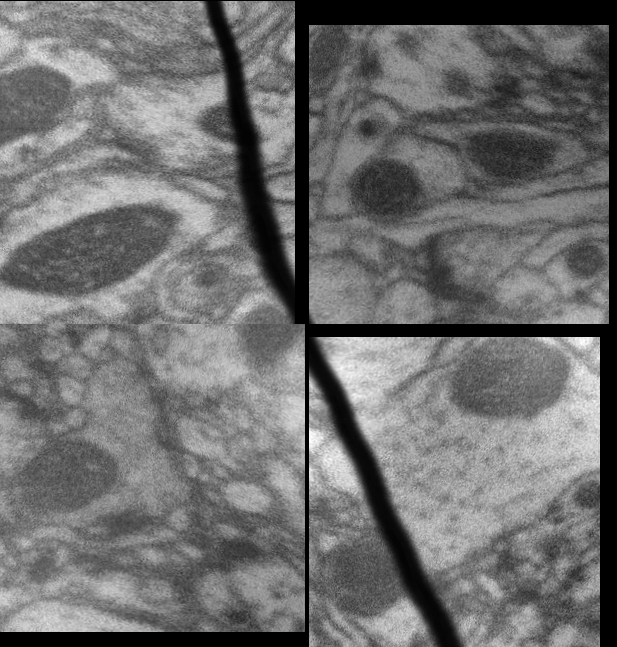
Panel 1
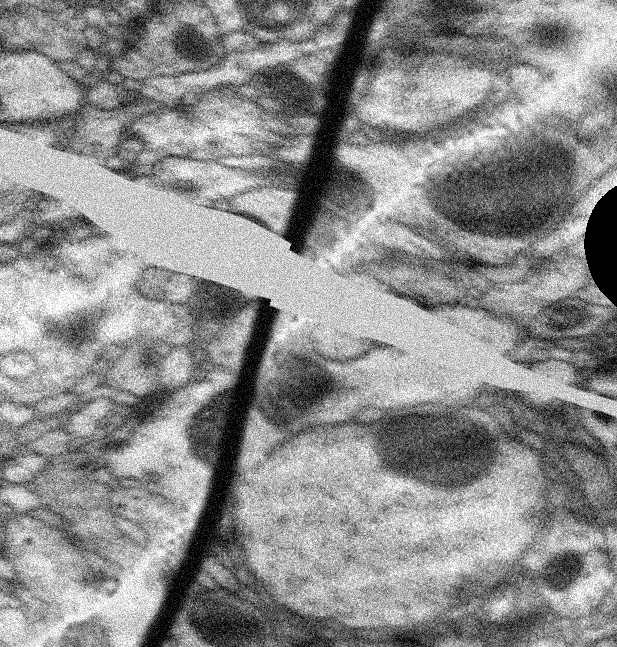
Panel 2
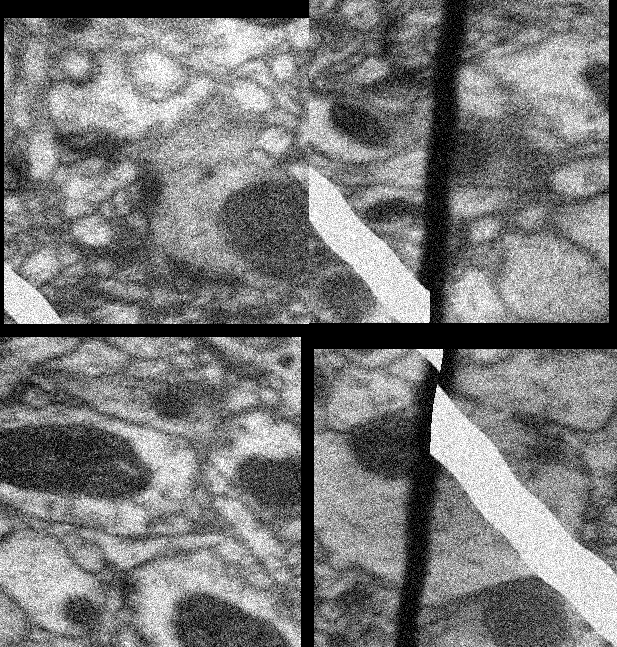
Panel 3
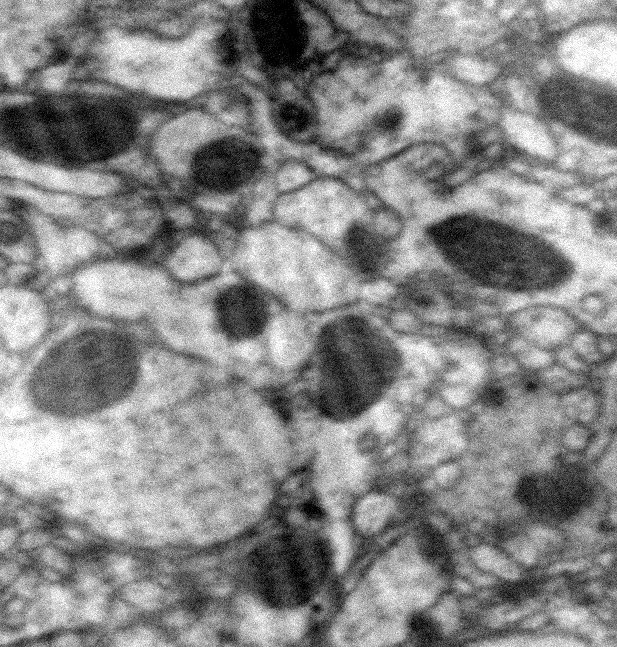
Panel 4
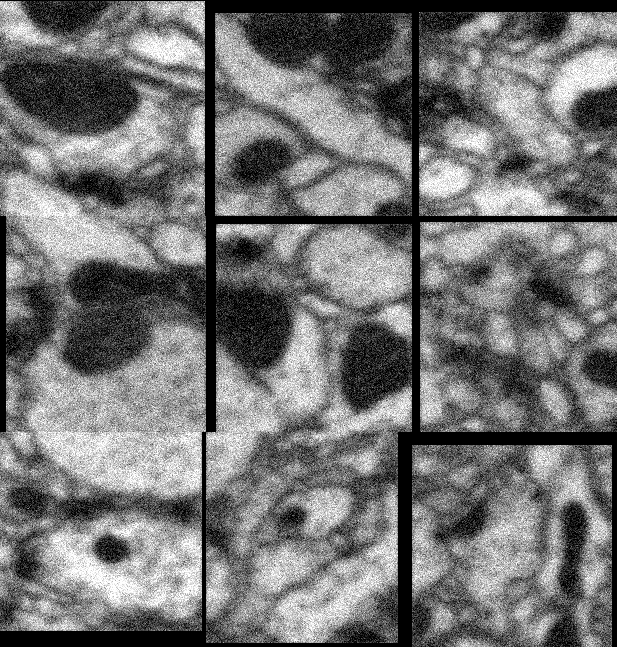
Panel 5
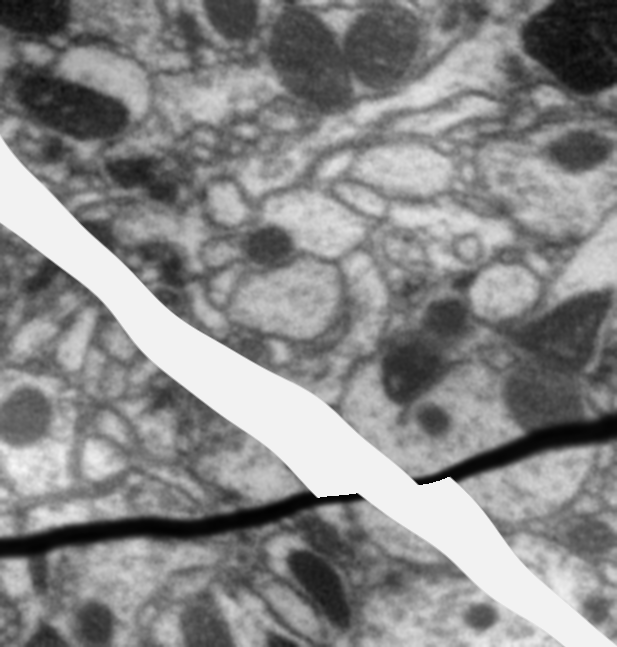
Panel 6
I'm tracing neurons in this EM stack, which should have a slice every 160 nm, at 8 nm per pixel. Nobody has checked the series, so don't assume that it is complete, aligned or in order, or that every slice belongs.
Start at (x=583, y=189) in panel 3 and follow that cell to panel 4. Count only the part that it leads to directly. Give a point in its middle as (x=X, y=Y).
(x=290, y=176)

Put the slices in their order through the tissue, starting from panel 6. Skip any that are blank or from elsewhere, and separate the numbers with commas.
6, 5, 2, 4, 1, 3

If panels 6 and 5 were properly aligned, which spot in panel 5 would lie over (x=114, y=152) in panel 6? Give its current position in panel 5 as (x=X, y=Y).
(x=559, y=144)

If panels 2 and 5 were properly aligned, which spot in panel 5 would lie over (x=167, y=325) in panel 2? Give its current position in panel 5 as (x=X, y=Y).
(x=443, y=253)

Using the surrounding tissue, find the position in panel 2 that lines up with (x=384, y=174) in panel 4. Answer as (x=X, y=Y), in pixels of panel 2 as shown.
(x=216, y=174)

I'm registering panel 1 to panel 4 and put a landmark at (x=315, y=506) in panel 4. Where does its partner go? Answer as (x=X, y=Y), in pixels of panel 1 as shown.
(x=328, y=520)

